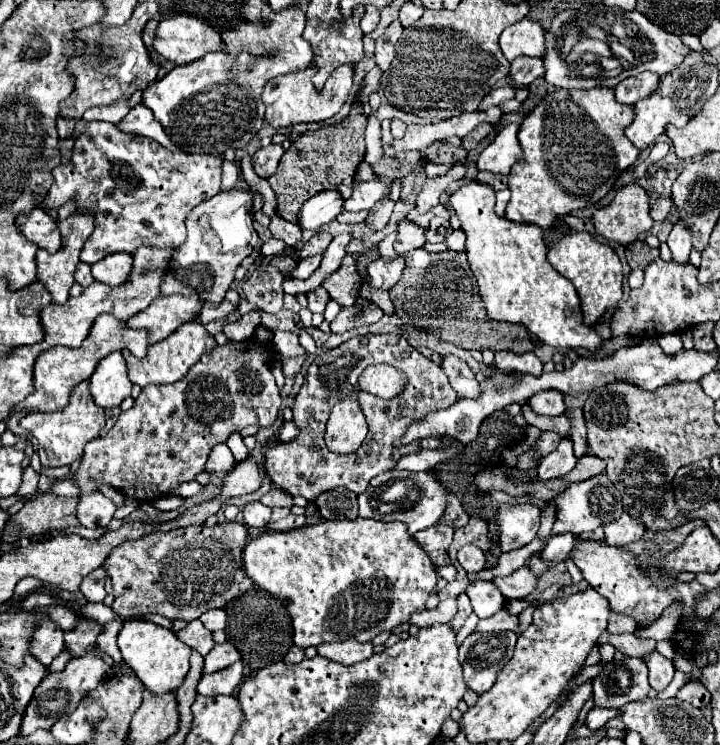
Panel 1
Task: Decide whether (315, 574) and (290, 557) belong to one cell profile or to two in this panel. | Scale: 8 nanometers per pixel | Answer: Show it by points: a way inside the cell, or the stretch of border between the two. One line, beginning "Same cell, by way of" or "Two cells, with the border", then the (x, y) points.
Same cell, by way of (303, 566)

